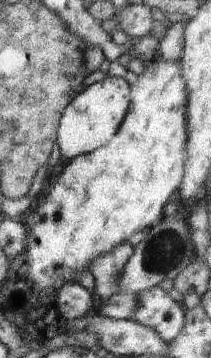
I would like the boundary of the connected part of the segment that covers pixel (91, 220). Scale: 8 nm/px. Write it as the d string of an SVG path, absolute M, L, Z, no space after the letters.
M160 55L145 64L144 72L129 85L131 103L116 134L104 146L73 158L56 178L54 188L48 188L46 200L34 207L25 252L37 303L38 298L48 301L54 297L48 293L49 288L56 291L60 285L76 280L76 274L89 270L89 264L97 256L128 241L136 231L150 228L152 222L162 216L171 198L178 194L188 142L188 95L182 71L181 59L171 61Z

